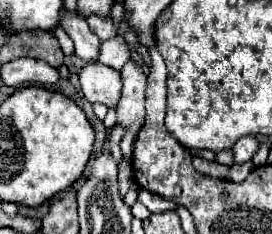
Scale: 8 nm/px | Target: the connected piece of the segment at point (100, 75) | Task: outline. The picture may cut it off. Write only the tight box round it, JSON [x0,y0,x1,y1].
[81,63,121,109]

